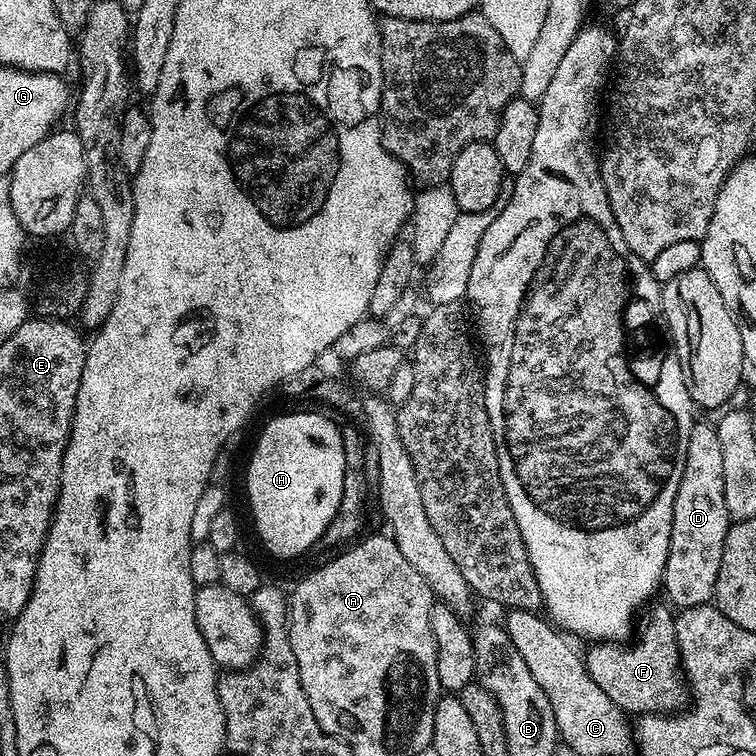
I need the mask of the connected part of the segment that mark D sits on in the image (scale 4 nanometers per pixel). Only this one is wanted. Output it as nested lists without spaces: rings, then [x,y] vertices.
[[[697,419],[690,430],[690,442],[686,442],[686,466],[682,470],[682,482],[678,482],[678,494],[674,498],[670,554],[666,558],[662,585],[663,595],[668,595],[667,603],[676,610],[713,603],[716,594],[718,570],[722,570],[722,550],[730,527],[724,493],[723,461],[717,425]]]

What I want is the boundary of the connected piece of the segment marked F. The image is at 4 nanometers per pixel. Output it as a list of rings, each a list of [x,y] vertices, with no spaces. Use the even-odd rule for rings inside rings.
[[[664,602],[655,604],[643,613],[638,635],[631,642],[596,642],[589,647],[592,648],[589,652],[583,653],[584,664],[594,682],[598,682],[606,696],[626,714],[676,714],[690,700],[680,667],[673,609]]]

